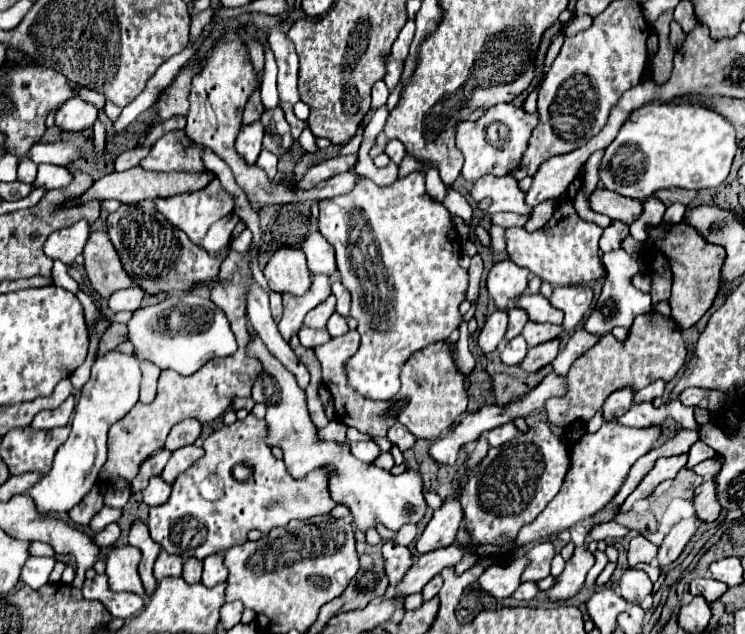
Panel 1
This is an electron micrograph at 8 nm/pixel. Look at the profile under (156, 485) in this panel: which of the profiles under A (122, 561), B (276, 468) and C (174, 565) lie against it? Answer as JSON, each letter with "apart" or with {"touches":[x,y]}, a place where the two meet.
{"A":"apart","B":{"touches":[166,501]},"C":"apart"}

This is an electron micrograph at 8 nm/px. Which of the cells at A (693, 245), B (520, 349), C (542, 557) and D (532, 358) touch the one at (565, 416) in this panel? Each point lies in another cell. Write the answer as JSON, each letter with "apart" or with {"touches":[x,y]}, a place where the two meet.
{"A":{"touches":[676,323]},"B":"apart","C":"apart","D":"apart"}

